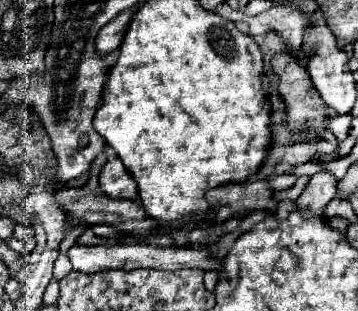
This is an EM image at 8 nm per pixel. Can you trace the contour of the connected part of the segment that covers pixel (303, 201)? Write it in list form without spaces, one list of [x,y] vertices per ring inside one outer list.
[[[317,173],[311,177],[305,191],[295,201],[297,211],[307,211],[311,217],[325,217],[325,207],[337,197],[337,179],[331,173]]]

